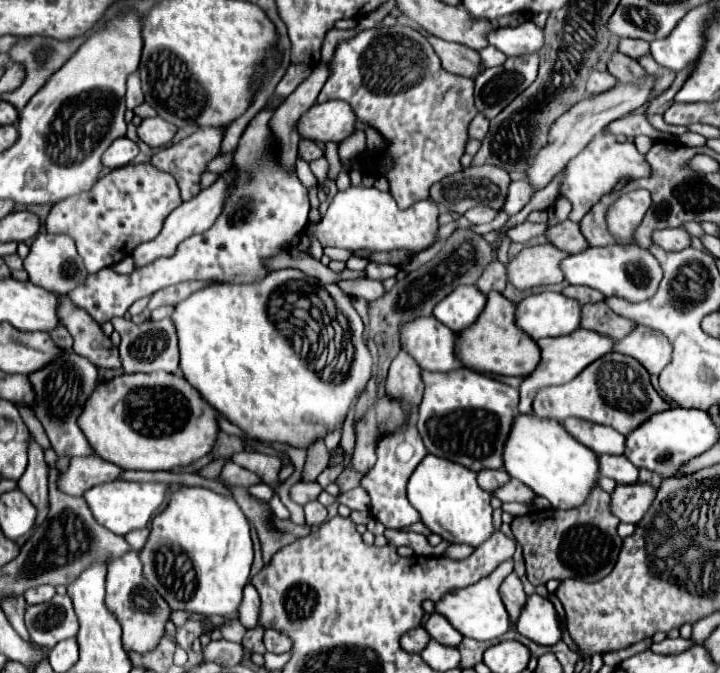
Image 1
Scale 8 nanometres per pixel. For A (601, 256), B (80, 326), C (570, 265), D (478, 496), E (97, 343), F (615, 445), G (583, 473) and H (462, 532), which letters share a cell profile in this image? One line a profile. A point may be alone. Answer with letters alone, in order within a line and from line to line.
A C
B E
D H
F
G

